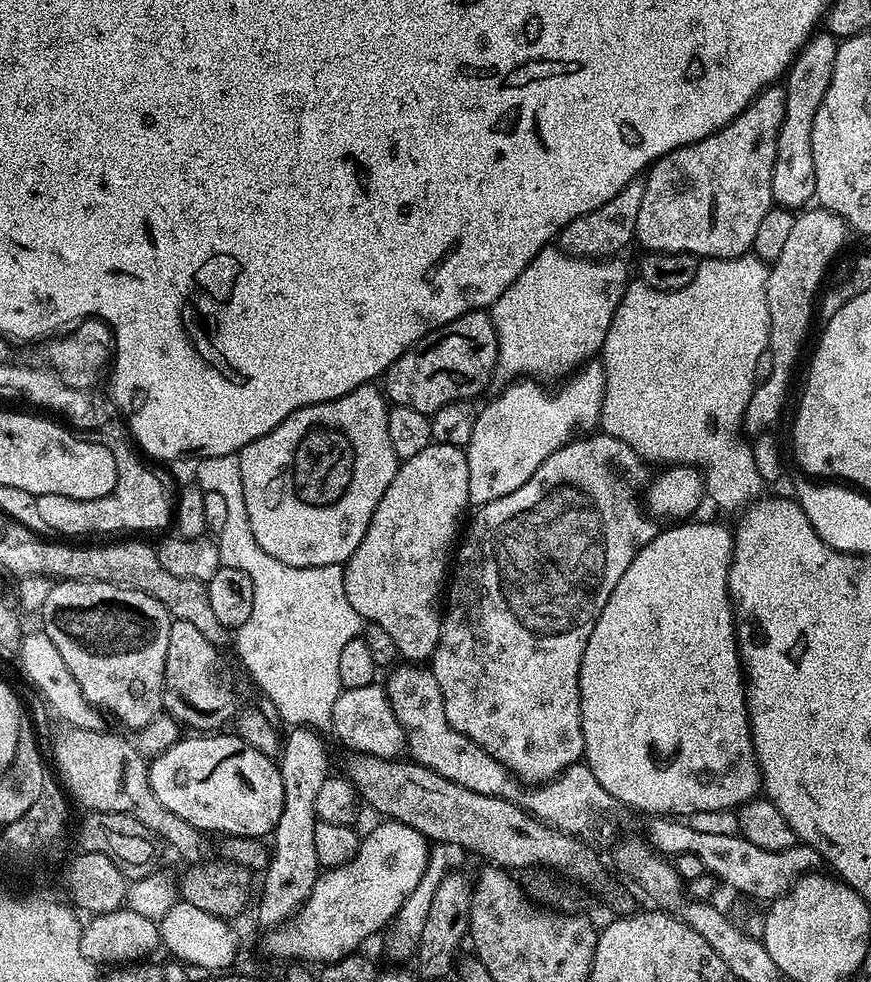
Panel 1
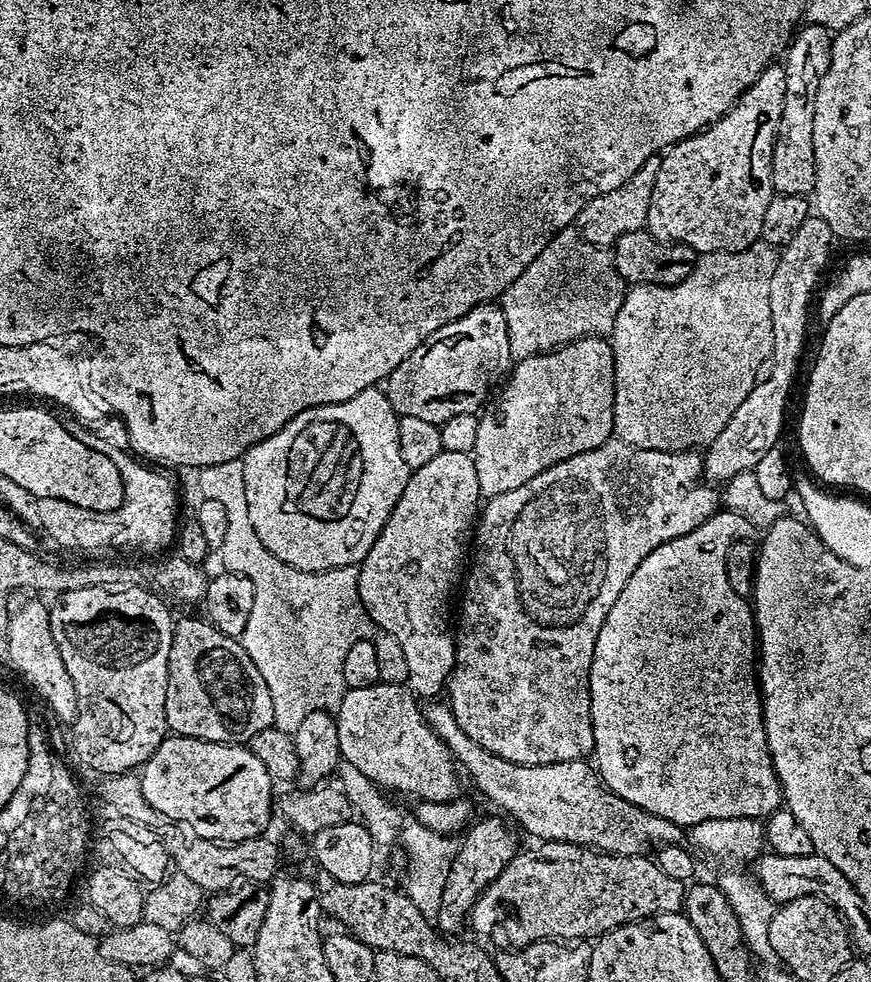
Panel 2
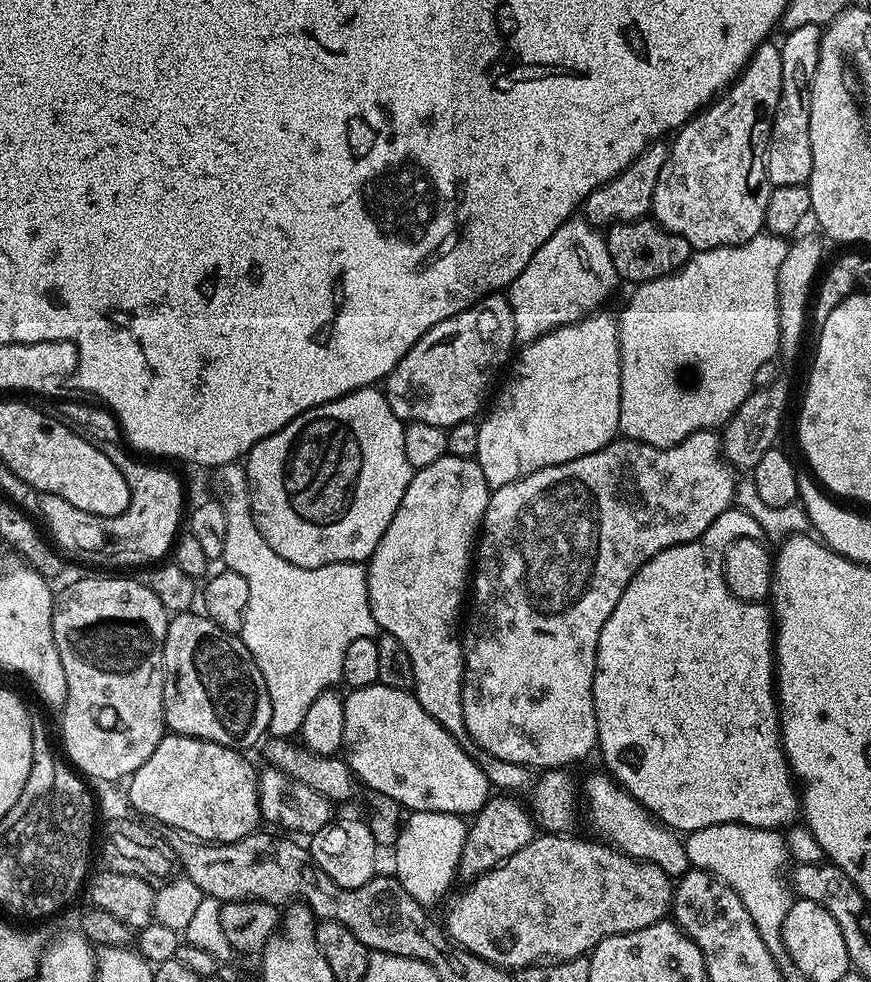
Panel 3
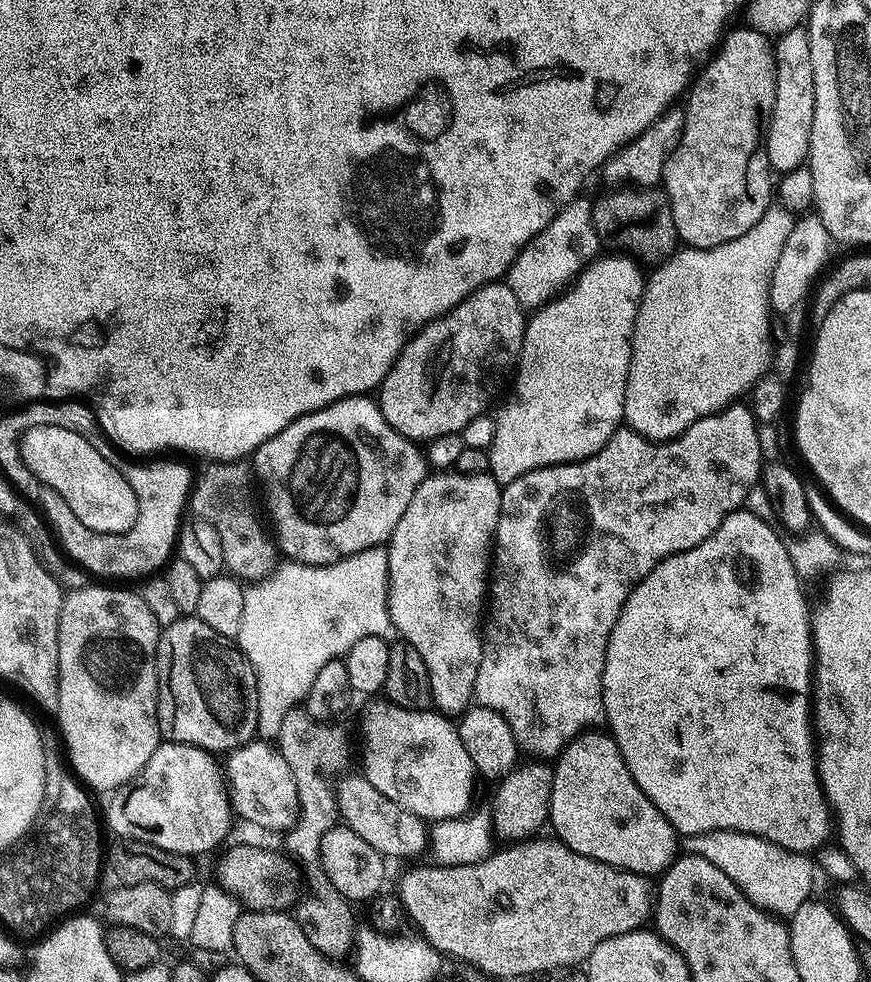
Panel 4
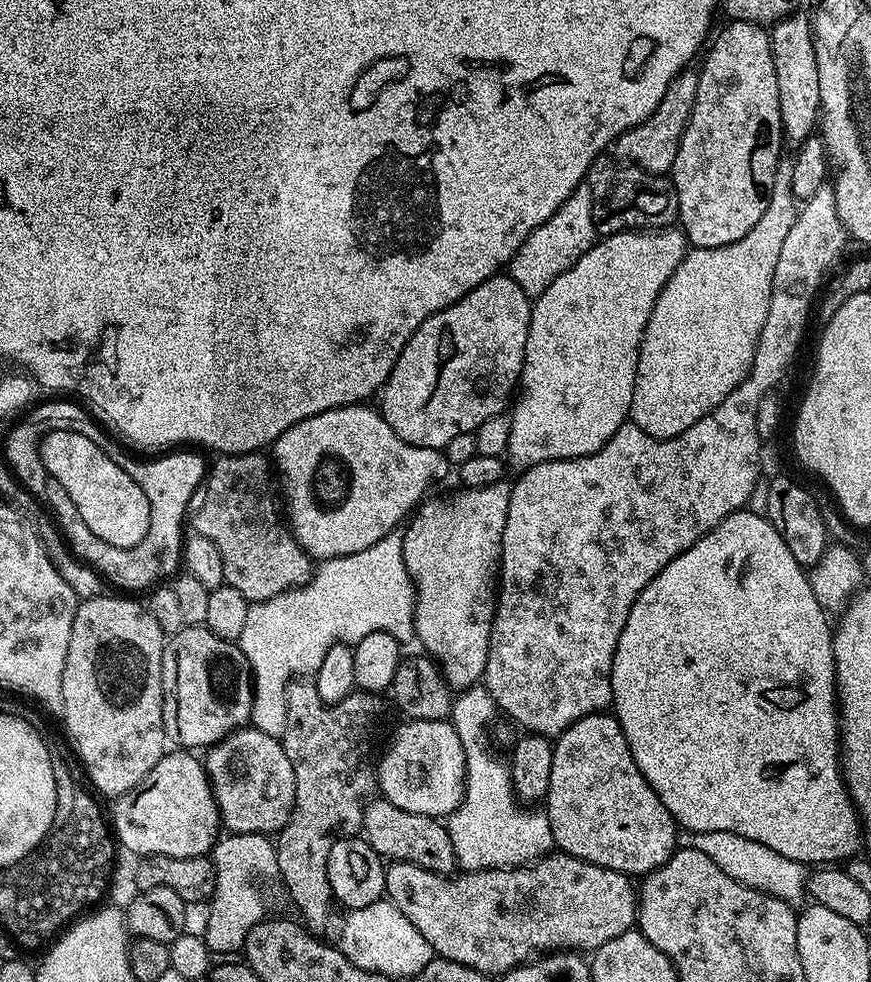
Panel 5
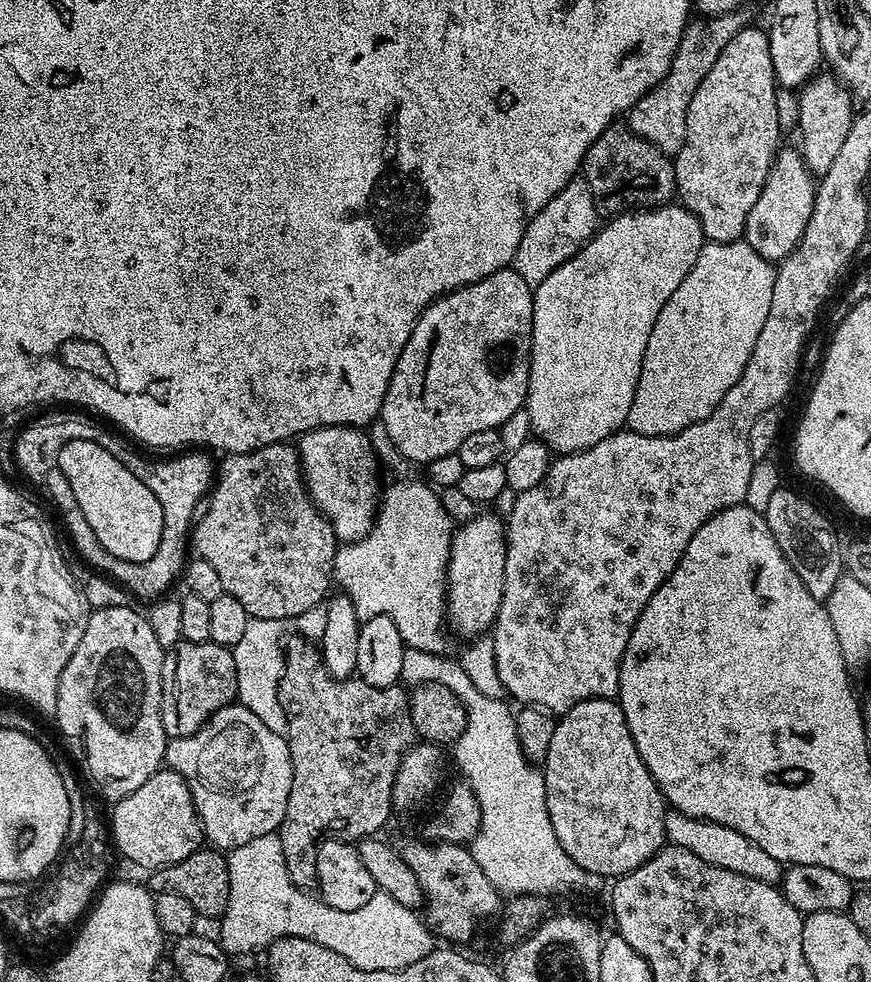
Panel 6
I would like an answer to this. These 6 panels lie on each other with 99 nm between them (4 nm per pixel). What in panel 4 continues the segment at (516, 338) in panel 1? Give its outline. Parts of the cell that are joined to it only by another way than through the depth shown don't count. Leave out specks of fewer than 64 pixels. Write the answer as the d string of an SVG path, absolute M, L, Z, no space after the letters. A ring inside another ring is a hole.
M577 198L568 203L556 215L554 222L550 222L550 226L546 226L546 230L539 232L516 256L515 262L508 267L506 283L510 286L510 290L514 290L514 298L518 298L521 308L525 310L543 308L549 300L555 300L557 296L561 295L580 273L601 255L602 245L592 221L593 201L584 199Z

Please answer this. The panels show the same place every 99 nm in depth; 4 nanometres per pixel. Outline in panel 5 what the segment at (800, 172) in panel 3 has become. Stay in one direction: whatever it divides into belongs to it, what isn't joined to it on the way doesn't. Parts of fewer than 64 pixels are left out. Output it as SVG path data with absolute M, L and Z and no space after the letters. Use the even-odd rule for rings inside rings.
M789 14L777 24L771 25L774 74L778 74L778 110L780 127L785 141L792 146L804 143L807 136L817 131L821 117L818 64L815 62L812 22L807 15Z

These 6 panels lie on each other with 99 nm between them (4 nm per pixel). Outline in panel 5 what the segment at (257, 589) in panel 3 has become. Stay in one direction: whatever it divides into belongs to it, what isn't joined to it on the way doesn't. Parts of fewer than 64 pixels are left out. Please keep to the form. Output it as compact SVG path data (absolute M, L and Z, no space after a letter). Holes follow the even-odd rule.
M399 531L374 542L374 546L366 550L358 550L358 554L319 561L312 579L301 588L291 588L269 600L255 601L246 614L246 627L238 641L252 670L251 727L262 730L262 734L283 737L286 730L286 690L293 680L317 672L322 666L322 658L326 658L334 645L354 646L366 638L366 634L385 632L400 641L401 645L408 646L408 643L413 643L416 635L415 609L416 589L412 587L412 579L404 565Z

